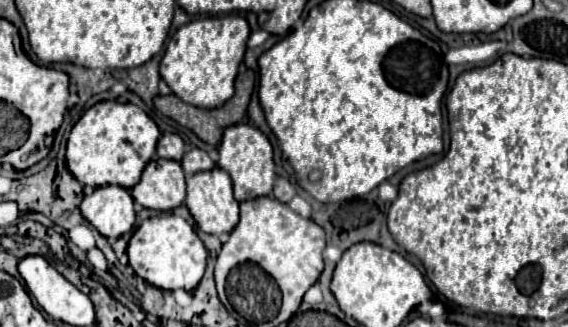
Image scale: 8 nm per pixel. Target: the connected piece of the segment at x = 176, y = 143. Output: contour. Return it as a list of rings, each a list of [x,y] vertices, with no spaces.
[[[165,133],[161,135],[159,143],[157,143],[157,155],[163,159],[173,159],[179,161],[183,157],[185,149],[183,149],[183,139],[175,133]]]

